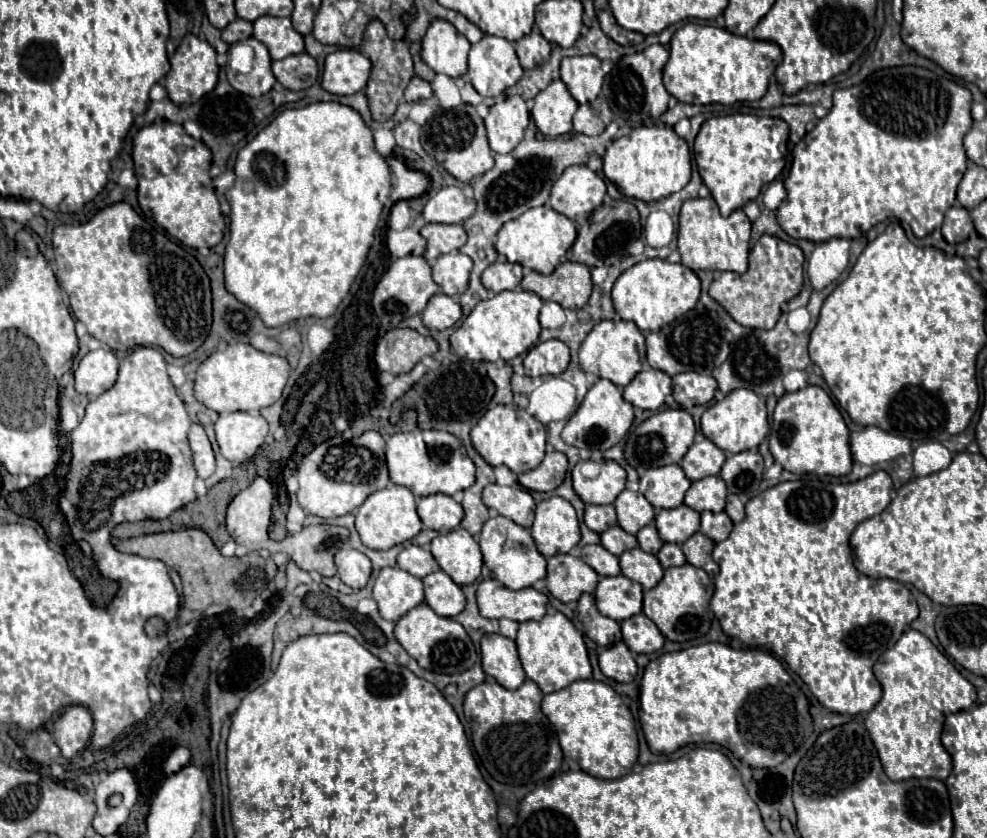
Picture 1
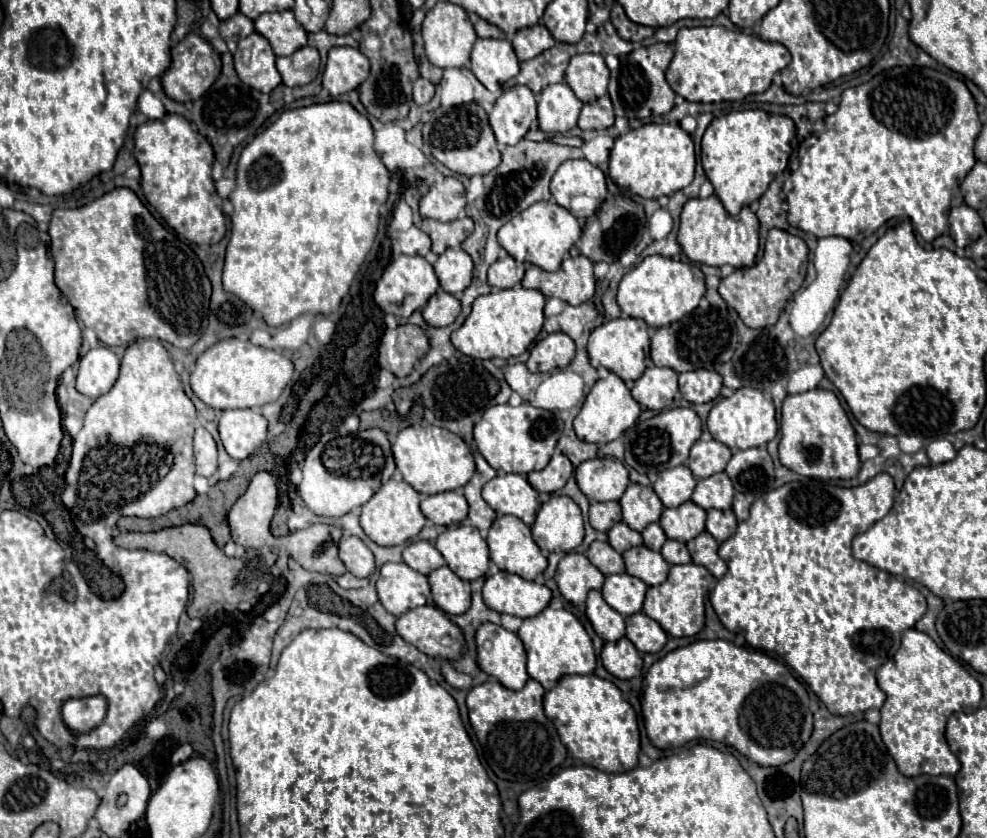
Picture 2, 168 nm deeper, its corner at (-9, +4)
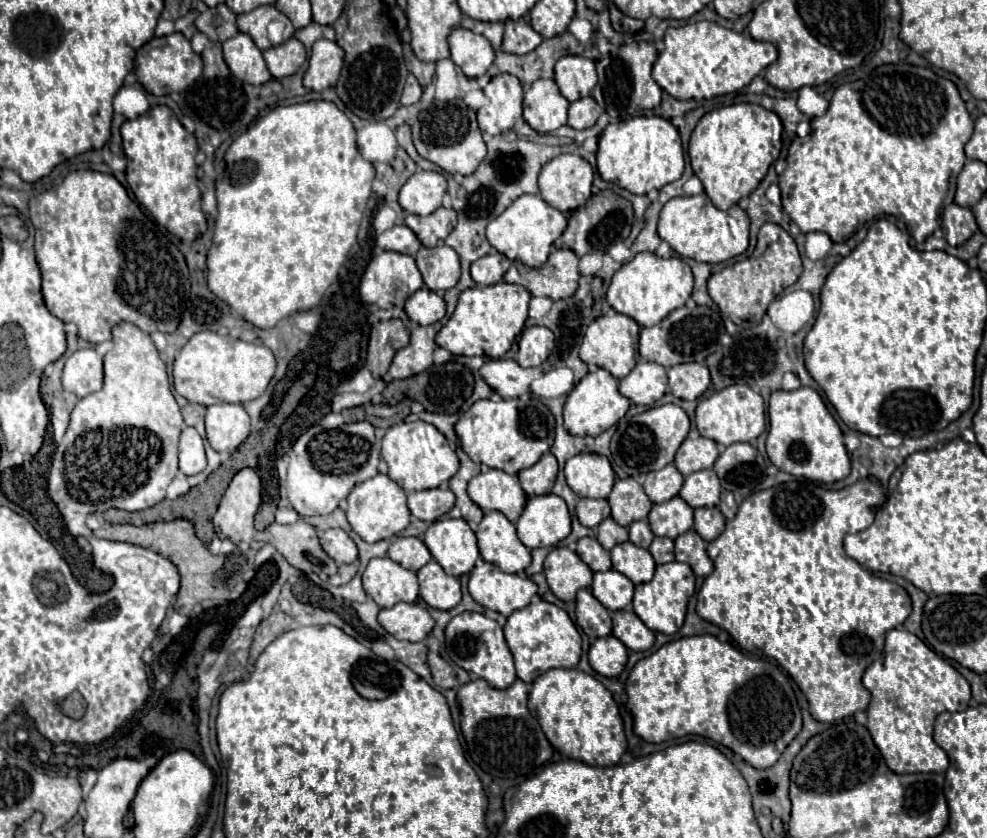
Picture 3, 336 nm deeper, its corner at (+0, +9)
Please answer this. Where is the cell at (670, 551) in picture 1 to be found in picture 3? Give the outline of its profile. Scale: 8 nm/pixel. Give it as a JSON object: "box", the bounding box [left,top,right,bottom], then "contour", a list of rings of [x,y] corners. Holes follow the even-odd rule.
{"box":[648,536,674,564],"contour":[[[656,536],[648,550],[654,556],[656,564],[664,564],[664,562],[672,562],[674,560],[674,540],[672,538],[658,538]]]}

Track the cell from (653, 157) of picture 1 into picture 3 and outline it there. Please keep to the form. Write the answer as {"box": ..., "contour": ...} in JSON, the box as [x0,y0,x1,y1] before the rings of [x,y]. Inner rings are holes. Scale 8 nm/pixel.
{"box":[596,116,684,194],"contour":[[[636,116],[636,118],[624,120],[624,122],[608,124],[604,128],[604,132],[600,134],[596,160],[598,160],[596,168],[598,168],[598,174],[602,180],[618,184],[620,188],[624,188],[632,194],[646,194],[652,188],[660,190],[664,184],[678,180],[684,172],[684,152],[682,152],[680,134],[672,126],[672,122],[668,122],[666,118],[660,118],[660,116]]]}

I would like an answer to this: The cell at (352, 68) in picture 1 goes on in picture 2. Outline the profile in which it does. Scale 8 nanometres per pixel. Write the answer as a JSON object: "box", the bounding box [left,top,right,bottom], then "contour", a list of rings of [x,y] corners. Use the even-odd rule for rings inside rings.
{"box":[323,47,369,97],"contour":[[[333,47],[323,71],[323,87],[337,97],[357,89],[369,77],[369,59],[355,47]]]}

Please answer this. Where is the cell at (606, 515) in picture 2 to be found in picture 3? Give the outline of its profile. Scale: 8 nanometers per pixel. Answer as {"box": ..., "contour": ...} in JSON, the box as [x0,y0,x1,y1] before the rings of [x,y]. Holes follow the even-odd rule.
{"box":[576,498,610,528],"contour":[[[580,498],[576,504],[576,516],[580,520],[582,526],[586,528],[596,528],[600,524],[600,520],[610,516],[610,506],[608,500],[602,498]]]}

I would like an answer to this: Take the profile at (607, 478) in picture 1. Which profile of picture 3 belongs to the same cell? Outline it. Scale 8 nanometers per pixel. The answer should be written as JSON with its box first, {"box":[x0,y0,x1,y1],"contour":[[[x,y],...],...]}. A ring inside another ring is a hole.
{"box":[564,452,614,498],"contour":[[[582,452],[564,466],[568,486],[580,498],[608,498],[614,486],[614,470],[606,456]]]}

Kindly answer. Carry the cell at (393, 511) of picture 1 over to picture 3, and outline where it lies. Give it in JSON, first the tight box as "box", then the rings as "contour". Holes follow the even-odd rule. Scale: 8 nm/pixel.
{"box":[346,474,410,542],"contour":[[[376,474],[374,478],[368,478],[366,482],[352,488],[348,496],[348,508],[346,518],[352,526],[352,530],[368,542],[378,542],[392,538],[394,534],[402,532],[410,524],[410,510],[406,506],[406,492],[390,480],[386,474]]]}

